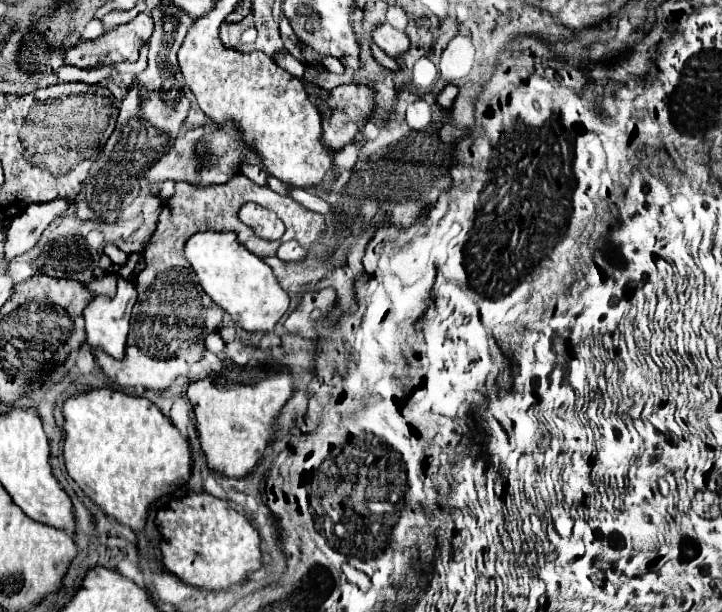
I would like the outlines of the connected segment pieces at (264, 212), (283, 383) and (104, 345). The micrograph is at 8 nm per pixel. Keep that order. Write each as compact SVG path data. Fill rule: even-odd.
M244 204L238 212L238 218L254 228L254 232L260 238L270 238L276 240L285 232L285 225L274 212L261 207L258 204Z
M288 370L256 374L252 384L222 388L216 378L204 378L188 386L188 400L196 412L196 428L208 466L228 478L244 478L258 464L264 450L274 442L276 418L284 404L294 396L292 374Z
M118 278L118 292L114 298L106 296L96 296L84 310L84 320L86 320L86 342L88 346L100 348L102 352L110 354L112 358L122 360L126 356L126 338L130 332L130 310L136 300L136 288L134 282L128 282L124 278Z

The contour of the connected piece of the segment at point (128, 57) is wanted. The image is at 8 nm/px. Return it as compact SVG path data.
M140 12L134 20L114 26L104 36L90 42L80 42L66 50L66 64L86 68L96 64L136 62L142 44L150 40L152 32L152 18L146 12Z

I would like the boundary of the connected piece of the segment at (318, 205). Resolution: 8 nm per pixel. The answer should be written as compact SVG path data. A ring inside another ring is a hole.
M290 188L290 196L294 200L298 200L304 208L308 210L314 210L314 212L320 212L320 214L328 214L330 212L330 204L326 200L322 200L320 196L304 190L304 188Z

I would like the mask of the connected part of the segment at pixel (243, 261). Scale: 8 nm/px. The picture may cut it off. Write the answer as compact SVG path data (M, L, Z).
M198 232L186 242L184 252L204 292L244 330L270 332L286 314L290 306L288 292L282 290L272 268L240 244L234 232Z

